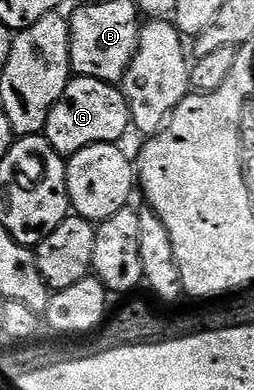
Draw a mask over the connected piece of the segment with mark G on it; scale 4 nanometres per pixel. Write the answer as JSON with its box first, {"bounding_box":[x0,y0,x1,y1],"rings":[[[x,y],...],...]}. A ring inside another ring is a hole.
{"bounding_box":[45,76,132,159],"rings":[[[72,76],[61,99],[49,111],[45,136],[64,159],[90,145],[109,145],[122,142],[127,129],[132,128],[129,107],[119,85],[110,85],[101,79]]]}

